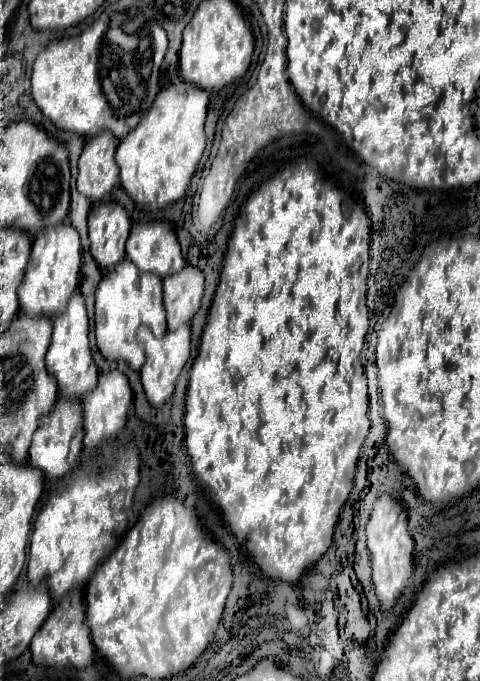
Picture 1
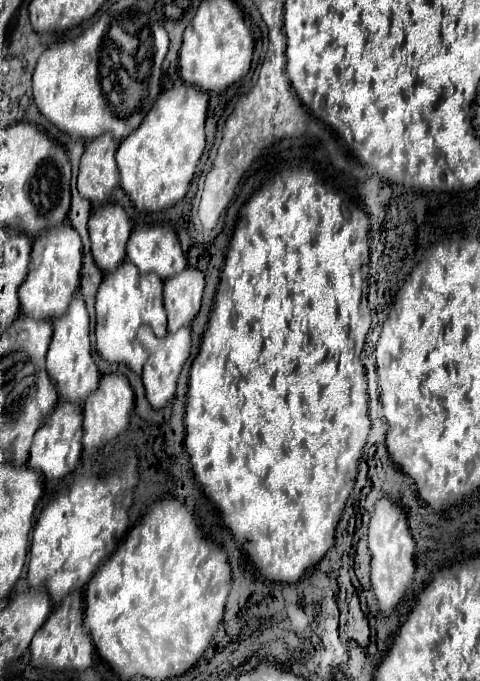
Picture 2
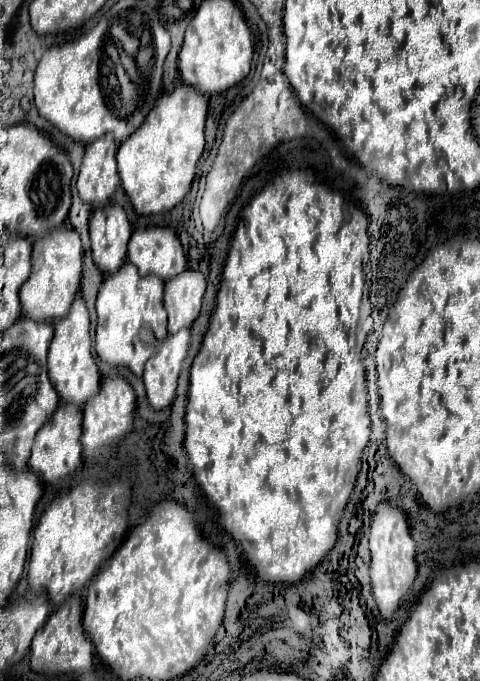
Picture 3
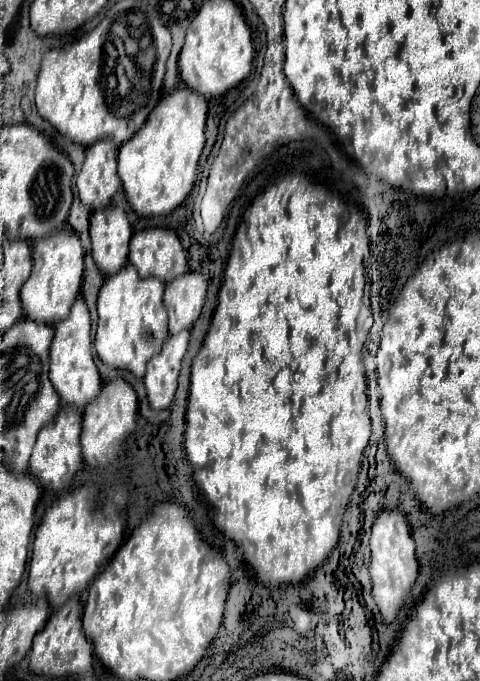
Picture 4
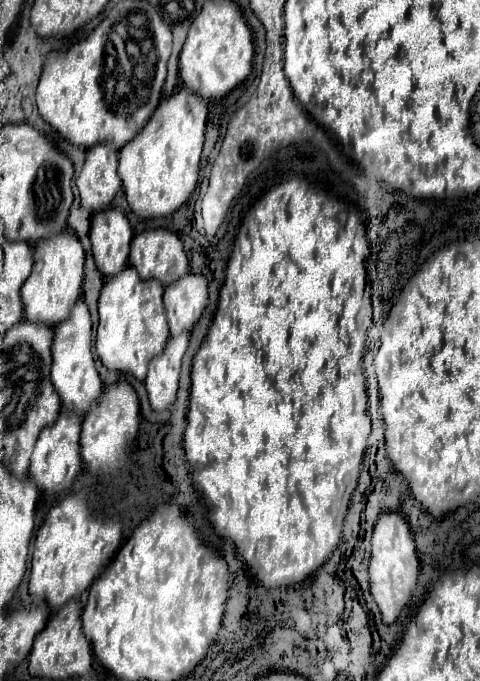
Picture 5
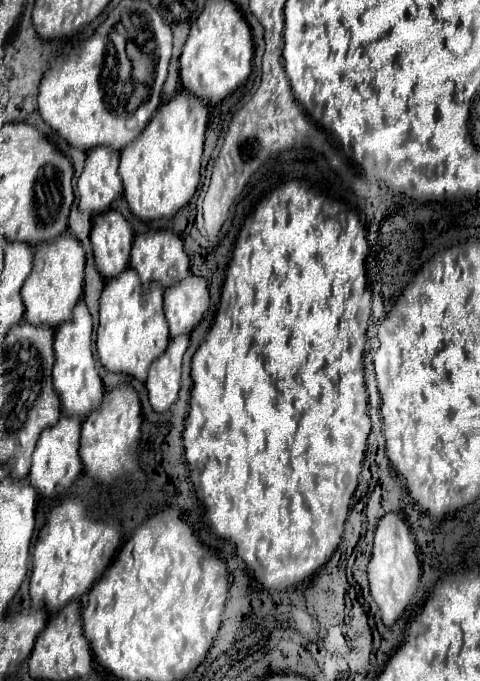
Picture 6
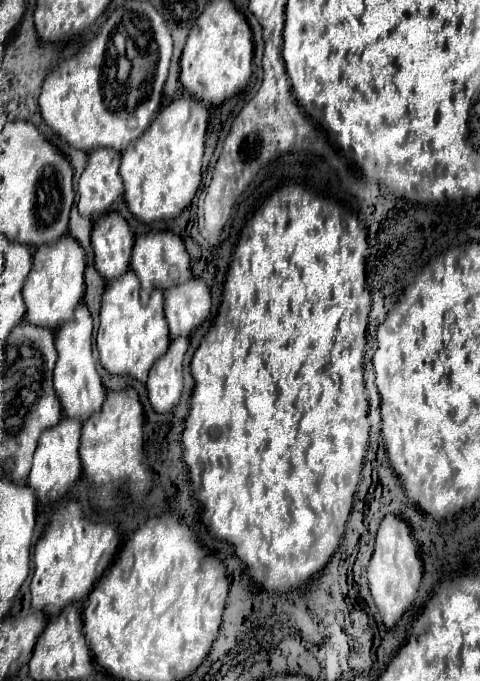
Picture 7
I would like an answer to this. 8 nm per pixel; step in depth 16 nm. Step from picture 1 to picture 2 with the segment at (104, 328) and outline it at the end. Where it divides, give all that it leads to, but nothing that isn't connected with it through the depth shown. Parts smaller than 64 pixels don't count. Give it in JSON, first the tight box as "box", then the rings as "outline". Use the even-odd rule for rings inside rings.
{"box":[96,262,166,376],"outline":[[[132,262],[120,264],[116,272],[106,272],[96,294],[96,352],[110,364],[124,364],[138,376],[150,352],[140,340],[140,330],[148,328],[156,338],[166,336],[166,312],[162,304],[162,280],[140,276]]]}

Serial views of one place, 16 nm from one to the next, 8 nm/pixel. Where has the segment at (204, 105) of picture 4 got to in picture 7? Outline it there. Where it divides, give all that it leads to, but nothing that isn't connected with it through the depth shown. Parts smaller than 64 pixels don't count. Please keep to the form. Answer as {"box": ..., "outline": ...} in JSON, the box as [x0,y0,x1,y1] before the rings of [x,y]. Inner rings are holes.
{"box":[120,96,208,224],"outline":[[[180,96],[172,100],[168,106],[164,106],[150,128],[140,136],[140,140],[134,140],[124,152],[120,162],[120,176],[124,180],[124,200],[134,218],[138,218],[144,224],[156,222],[156,220],[170,220],[180,216],[196,196],[200,182],[202,182],[202,156],[204,156],[204,142],[206,142],[206,128],[208,128],[208,110],[206,106],[198,104],[190,96]]]}

